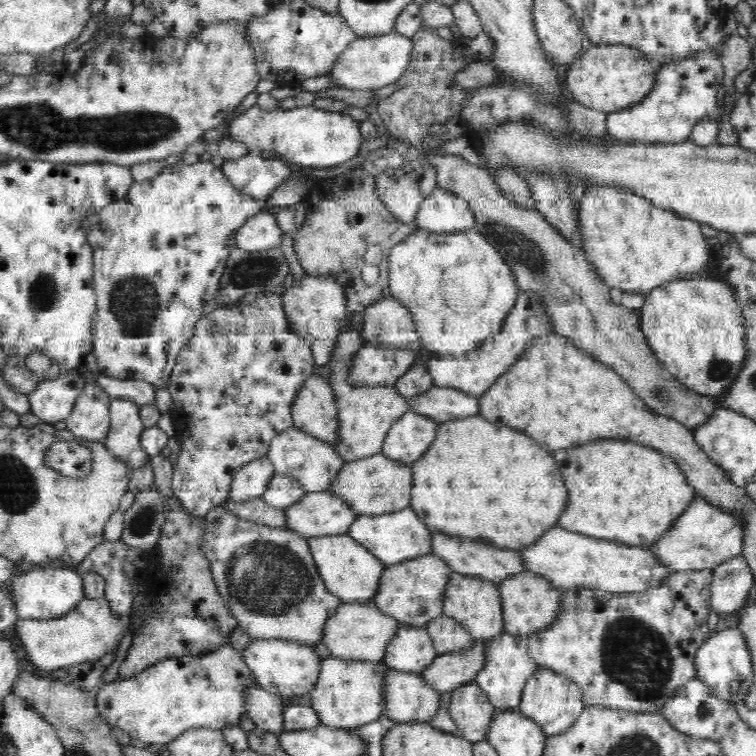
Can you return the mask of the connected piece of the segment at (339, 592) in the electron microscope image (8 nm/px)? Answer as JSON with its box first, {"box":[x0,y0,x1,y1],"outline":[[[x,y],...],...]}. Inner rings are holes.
{"box":[308,534,386,603],"outline":[[[348,534],[308,537],[308,542],[315,564],[318,565],[319,575],[322,576],[324,584],[330,592],[335,593],[344,603],[369,602],[374,598],[379,590],[379,580],[386,570],[386,565],[379,557],[376,557],[374,553],[364,548],[364,545],[356,542]]]}

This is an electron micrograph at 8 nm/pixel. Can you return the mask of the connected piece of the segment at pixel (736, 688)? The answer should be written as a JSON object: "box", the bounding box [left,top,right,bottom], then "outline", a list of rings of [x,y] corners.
{"box":[695,628,755,703],"outline":[[[726,628],[720,632],[712,632],[695,654],[697,678],[711,688],[716,697],[732,700],[732,703],[744,702],[748,689],[755,683],[755,666],[751,660],[750,649],[746,637],[740,628]]]}

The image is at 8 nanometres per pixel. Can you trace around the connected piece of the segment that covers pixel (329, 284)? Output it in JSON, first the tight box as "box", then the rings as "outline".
{"box":[281,275,348,366],"outline":[[[305,275],[290,288],[281,290],[281,294],[291,328],[311,345],[316,366],[324,366],[340,334],[340,324],[348,314],[342,285],[332,276]]]}

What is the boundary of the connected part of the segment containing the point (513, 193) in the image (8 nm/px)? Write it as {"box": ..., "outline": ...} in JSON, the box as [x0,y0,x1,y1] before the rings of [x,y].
{"box":[489,166,536,211],"outline":[[[495,166],[489,174],[492,174],[493,182],[501,190],[501,195],[516,205],[536,211],[536,203],[533,196],[530,195],[530,190],[527,188],[524,178],[516,176],[516,172],[511,169]]]}

